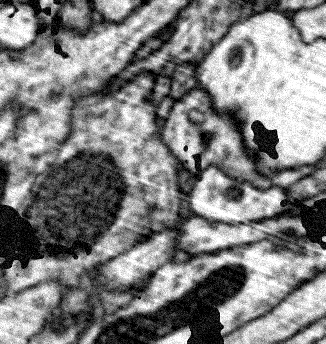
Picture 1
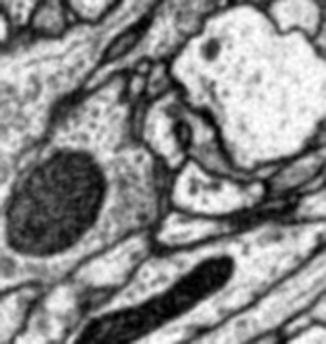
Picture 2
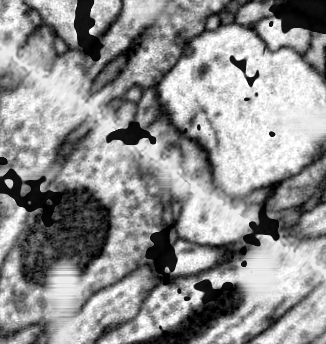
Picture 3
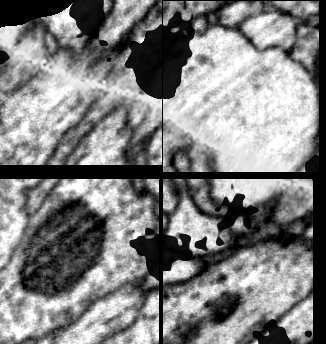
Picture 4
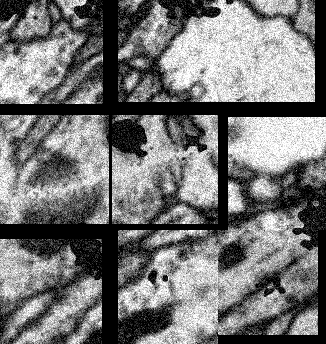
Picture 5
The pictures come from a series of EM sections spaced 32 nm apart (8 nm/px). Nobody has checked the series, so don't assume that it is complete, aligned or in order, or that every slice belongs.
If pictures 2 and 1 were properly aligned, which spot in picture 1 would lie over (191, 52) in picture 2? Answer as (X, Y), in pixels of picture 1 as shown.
(215, 59)

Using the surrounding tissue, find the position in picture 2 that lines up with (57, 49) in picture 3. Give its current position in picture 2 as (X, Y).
(67, 21)

